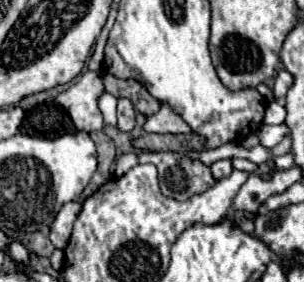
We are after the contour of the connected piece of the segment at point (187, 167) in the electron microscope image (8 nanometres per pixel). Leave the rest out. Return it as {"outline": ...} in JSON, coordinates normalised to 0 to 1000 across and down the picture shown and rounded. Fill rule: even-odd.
{"outline":[[[497,535],[405,543],[385,564],[378,628],[411,621],[451,578],[503,578],[523,599],[530,677],[589,713],[655,691],[707,649],[688,592],[674,592],[668,578],[628,571],[622,557],[602,564],[595,543],[497,543]]]}

